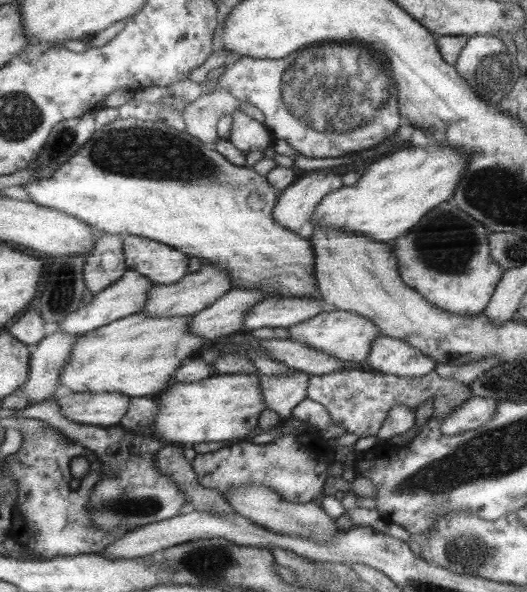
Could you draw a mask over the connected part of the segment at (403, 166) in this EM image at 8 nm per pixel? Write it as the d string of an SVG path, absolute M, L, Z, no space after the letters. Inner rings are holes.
M441 145L425 148L405 147L369 167L356 185L345 185L325 197L312 223L316 227L357 231L383 243L392 242L409 233L425 214L441 202L451 201L456 186L467 167L467 155Z

